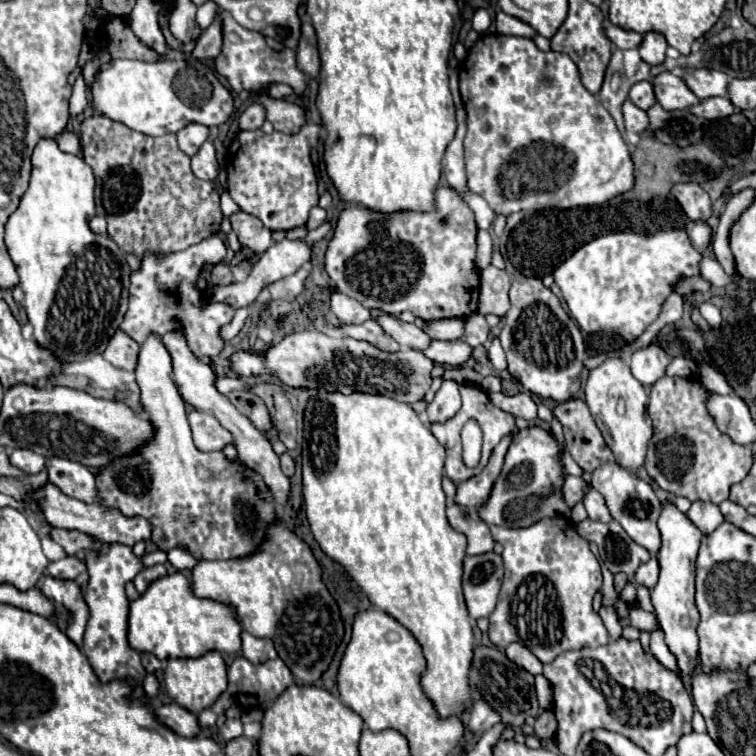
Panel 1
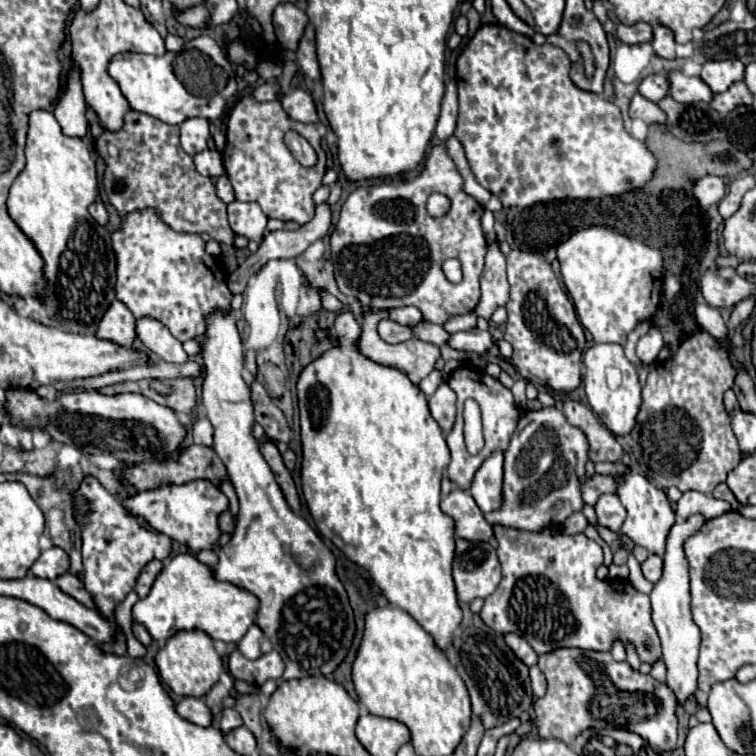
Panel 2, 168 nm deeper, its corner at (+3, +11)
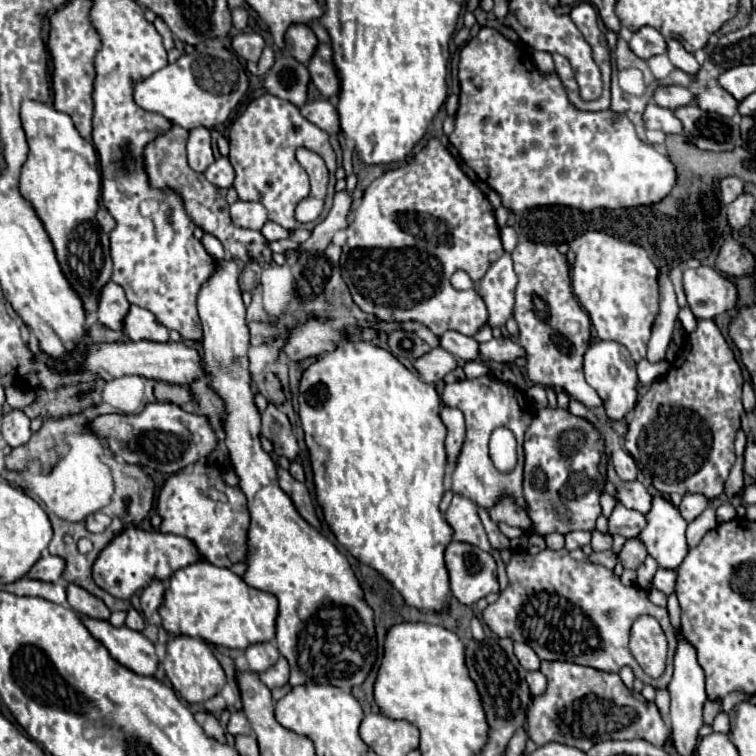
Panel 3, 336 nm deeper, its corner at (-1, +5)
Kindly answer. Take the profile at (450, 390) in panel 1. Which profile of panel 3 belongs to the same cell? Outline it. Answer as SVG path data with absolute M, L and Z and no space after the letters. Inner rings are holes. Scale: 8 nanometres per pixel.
M443 406L441 410L441 420L447 428L447 438L445 438L445 448L447 448L447 464L453 468L457 462L457 454L461 452L461 446L465 442L465 420L461 410Z

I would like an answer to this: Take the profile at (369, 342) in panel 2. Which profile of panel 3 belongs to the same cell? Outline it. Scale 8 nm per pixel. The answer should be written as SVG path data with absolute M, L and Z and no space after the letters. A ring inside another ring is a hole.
M439 346L439 348L433 348L429 354L425 354L423 358L415 360L415 368L421 374L423 382L435 384L443 380L445 374L457 368L457 358Z

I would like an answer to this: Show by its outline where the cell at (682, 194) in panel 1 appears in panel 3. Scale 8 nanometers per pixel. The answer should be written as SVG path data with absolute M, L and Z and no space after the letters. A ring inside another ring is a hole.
M729 176L729 178L721 180L719 190L721 190L721 200L725 204L731 204L737 196L741 196L745 192L745 182L741 178L737 178L737 176Z

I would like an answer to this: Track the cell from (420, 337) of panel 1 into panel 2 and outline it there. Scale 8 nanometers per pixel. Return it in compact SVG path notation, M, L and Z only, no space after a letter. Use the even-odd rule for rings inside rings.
M427 320L415 324L415 326L413 326L413 334L415 334L419 340L431 342L431 344L435 344L435 346L447 344L447 338L449 338L449 334L443 330L443 326L433 324L433 322L427 322Z

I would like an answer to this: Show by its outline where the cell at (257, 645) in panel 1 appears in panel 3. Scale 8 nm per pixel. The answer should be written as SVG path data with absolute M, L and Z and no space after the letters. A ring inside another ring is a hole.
M263 642L263 644L251 644L245 650L245 658L251 670L255 672L265 672L269 666L273 666L279 658L277 646L273 642Z

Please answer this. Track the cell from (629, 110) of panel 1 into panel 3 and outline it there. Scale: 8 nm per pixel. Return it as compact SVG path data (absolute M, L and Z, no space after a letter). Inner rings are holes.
M649 102L647 110L643 114L643 120L649 130L663 130L665 134L681 134L683 132L683 126L677 120L677 116L671 110L657 106L655 102Z

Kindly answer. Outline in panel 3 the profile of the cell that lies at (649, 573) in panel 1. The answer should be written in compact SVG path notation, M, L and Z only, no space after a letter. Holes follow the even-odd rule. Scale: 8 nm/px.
M659 568L655 578L653 578L653 588L657 588L659 592L663 594L671 594L675 590L675 580L677 580L677 574L673 570L665 570L665 568Z

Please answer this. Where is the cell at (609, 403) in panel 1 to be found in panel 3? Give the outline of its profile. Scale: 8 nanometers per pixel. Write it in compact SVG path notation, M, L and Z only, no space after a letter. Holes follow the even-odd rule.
M593 342L585 352L585 380L597 390L605 404L605 412L611 420L623 420L637 402L637 372L629 350L619 342Z

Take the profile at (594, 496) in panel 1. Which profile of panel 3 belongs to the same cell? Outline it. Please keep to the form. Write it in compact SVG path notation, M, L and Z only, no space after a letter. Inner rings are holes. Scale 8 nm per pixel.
M621 504L615 506L609 518L609 532L621 534L625 538L635 538L645 528L645 516L637 510L629 510Z

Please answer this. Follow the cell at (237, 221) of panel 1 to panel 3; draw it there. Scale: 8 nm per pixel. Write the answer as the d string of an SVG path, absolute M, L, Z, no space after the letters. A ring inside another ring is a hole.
M237 200L231 204L231 220L239 228L261 230L261 226L267 222L267 210L259 202Z

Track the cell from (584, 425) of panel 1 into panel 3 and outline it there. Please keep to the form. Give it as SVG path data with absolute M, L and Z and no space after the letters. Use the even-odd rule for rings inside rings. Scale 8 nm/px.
M615 450L611 454L611 460L613 460L613 468L617 472L617 476L623 480L623 482L631 482L637 478L637 466L635 466L635 460L631 458L629 452L625 450Z

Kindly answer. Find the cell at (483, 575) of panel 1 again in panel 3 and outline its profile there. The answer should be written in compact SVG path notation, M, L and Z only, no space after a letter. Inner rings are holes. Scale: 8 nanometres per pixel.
M449 542L445 550L449 586L461 604L475 604L499 590L497 564L489 552L465 542Z

